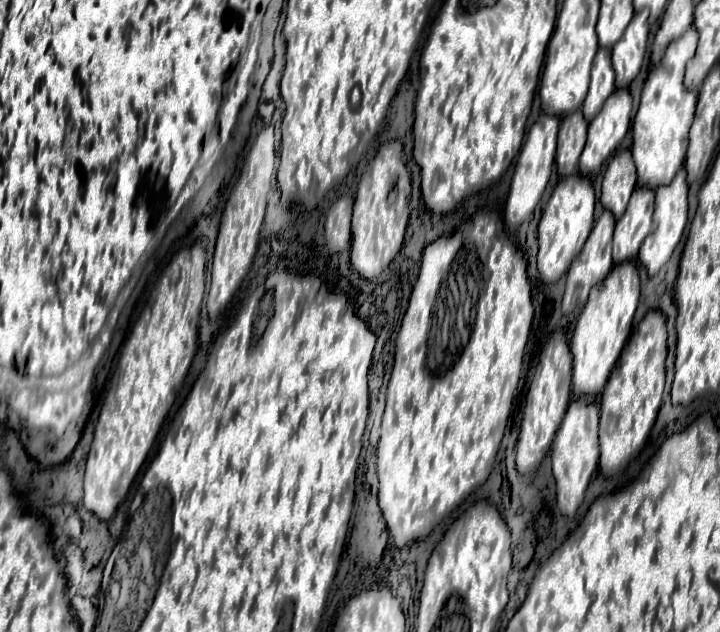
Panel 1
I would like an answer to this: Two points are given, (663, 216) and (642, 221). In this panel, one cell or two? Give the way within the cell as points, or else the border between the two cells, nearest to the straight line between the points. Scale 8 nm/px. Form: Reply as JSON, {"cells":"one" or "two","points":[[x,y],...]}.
{"cells":"two","points":[[637,261],[637,256],[641,244],[643,244],[644,239],[648,236],[648,233],[652,232],[652,215],[655,201],[655,190]]}

